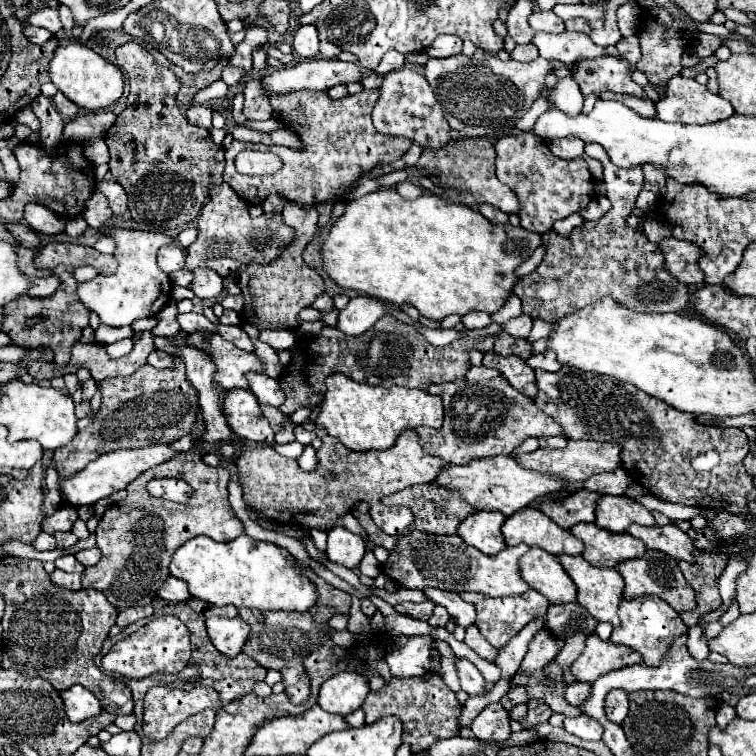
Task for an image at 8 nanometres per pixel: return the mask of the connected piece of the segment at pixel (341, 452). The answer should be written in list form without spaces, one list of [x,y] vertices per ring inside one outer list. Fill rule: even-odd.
[[[404,430],[392,448],[368,452],[346,450],[332,436],[326,436],[318,450],[318,466],[312,472],[304,472],[296,460],[280,456],[274,446],[266,444],[254,444],[236,458],[244,502],[252,510],[276,524],[300,524],[322,532],[328,532],[354,502],[380,502],[384,496],[396,494],[414,484],[432,482],[442,466],[444,462],[440,462],[440,458],[432,458],[420,450],[414,430]],[[328,474],[334,474],[334,478],[328,480]]]

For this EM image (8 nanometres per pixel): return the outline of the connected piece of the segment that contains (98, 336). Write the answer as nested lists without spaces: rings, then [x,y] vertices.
[[[100,324],[98,329],[95,331],[95,340],[98,342],[104,342],[105,345],[108,345],[125,338],[132,338],[133,335],[134,331],[131,325],[114,328]]]

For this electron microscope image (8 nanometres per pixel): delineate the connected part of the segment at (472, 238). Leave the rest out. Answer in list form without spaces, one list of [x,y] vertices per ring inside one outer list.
[[[380,188],[372,194],[366,194],[362,198],[356,198],[352,200],[348,206],[346,206],[346,212],[342,218],[338,218],[328,234],[328,240],[324,242],[322,246],[322,256],[324,256],[324,270],[330,274],[330,278],[342,286],[342,288],[350,288],[350,290],[356,290],[360,294],[366,294],[366,296],[372,296],[372,298],[378,298],[382,302],[390,302],[390,304],[412,304],[422,316],[426,318],[432,318],[432,320],[442,320],[450,314],[458,314],[458,316],[464,316],[466,312],[470,310],[480,310],[480,312],[488,312],[488,314],[494,314],[498,312],[506,300],[512,296],[512,288],[514,284],[518,282],[518,276],[516,276],[516,268],[526,262],[534,250],[540,246],[540,234],[536,232],[528,232],[524,228],[514,228],[510,224],[492,224],[490,220],[486,220],[480,212],[464,206],[464,204],[452,204],[452,202],[446,202],[444,198],[440,196],[434,196],[434,194],[422,194],[418,196],[416,200],[404,200],[396,190],[392,188]]]

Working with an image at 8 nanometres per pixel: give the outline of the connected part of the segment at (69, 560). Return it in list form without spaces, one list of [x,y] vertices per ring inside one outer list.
[[[62,556],[54,564],[56,564],[56,568],[60,568],[64,572],[78,572],[78,574],[84,572],[84,566],[74,556]]]

